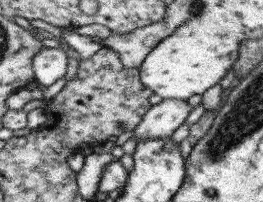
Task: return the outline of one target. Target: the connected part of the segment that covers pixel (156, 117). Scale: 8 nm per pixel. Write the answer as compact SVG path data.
M161 99L158 104L150 106L139 124L133 129L130 140L163 140L171 137L171 133L184 123L192 106L186 100Z

